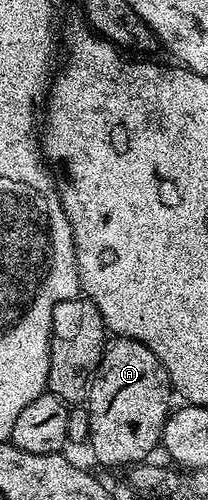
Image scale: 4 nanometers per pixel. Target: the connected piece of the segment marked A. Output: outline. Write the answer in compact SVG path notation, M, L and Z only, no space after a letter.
M124 336L108 339L85 397L92 454L111 468L144 463L150 457L147 455L160 447L163 427L173 411L171 396L173 389L169 374L149 346Z

